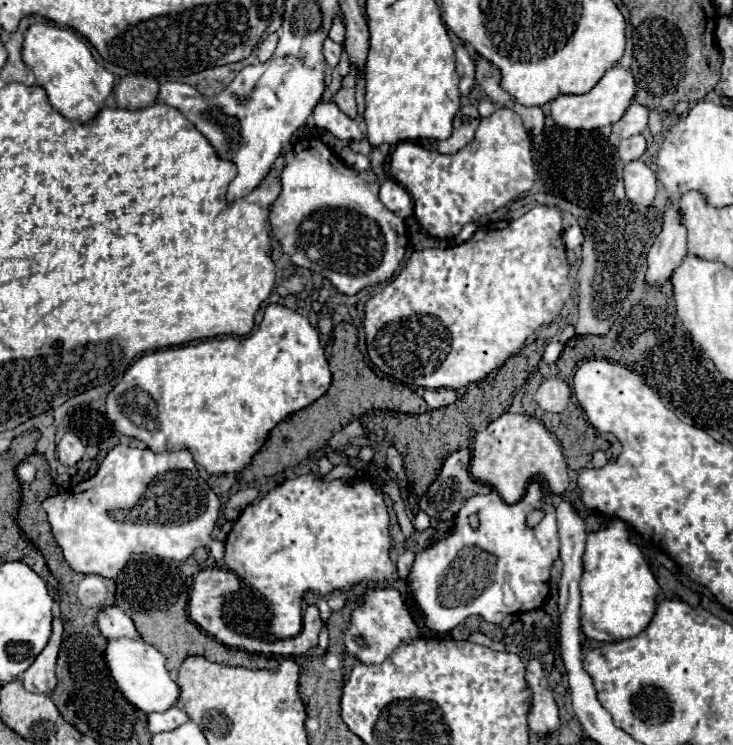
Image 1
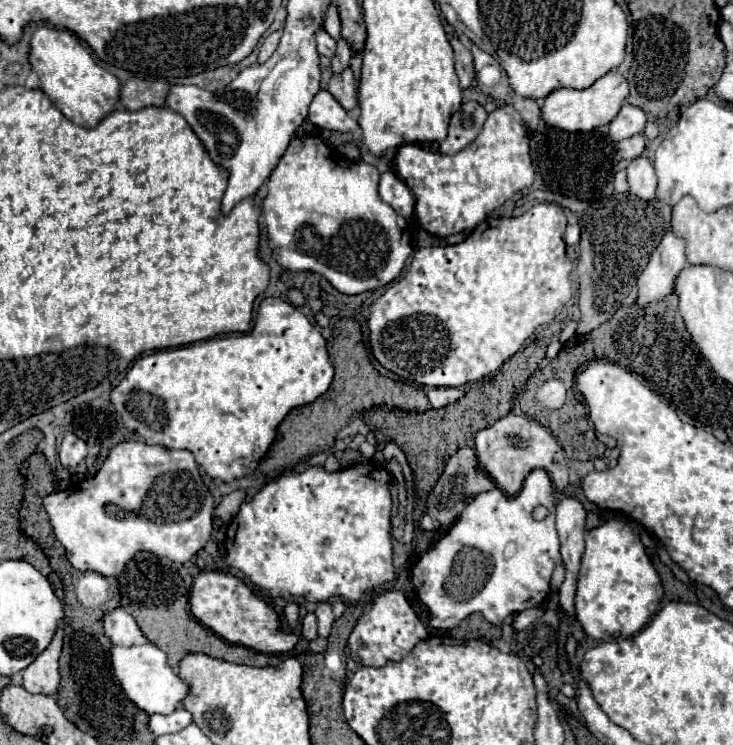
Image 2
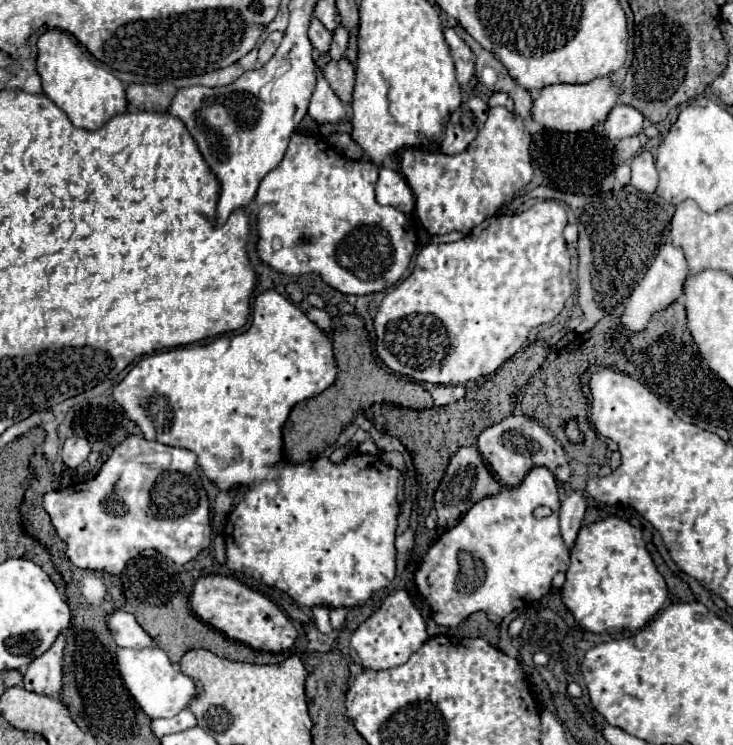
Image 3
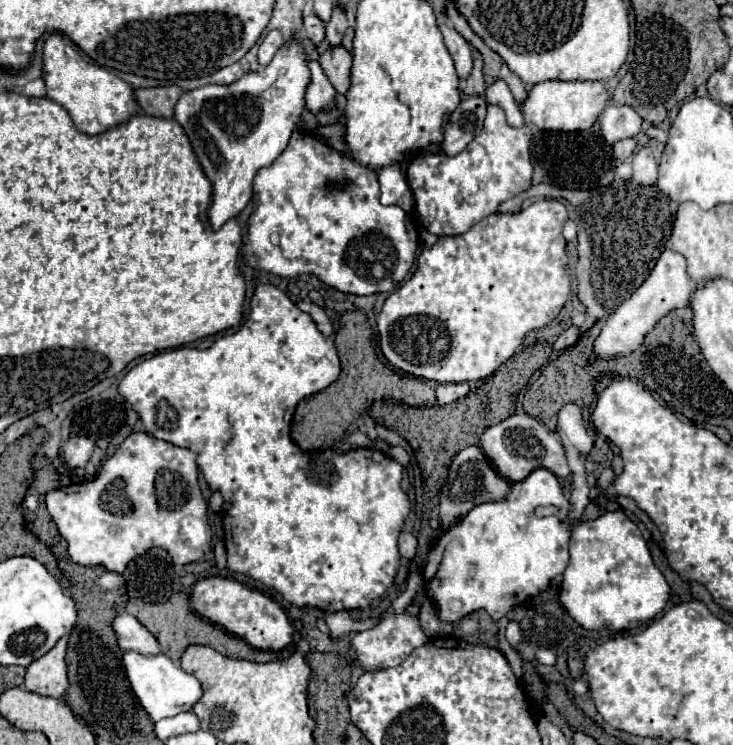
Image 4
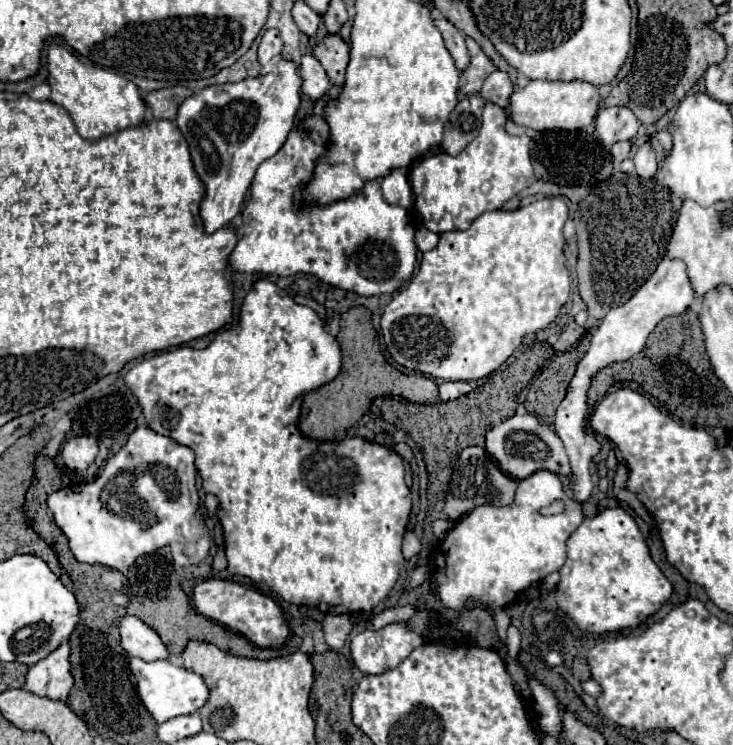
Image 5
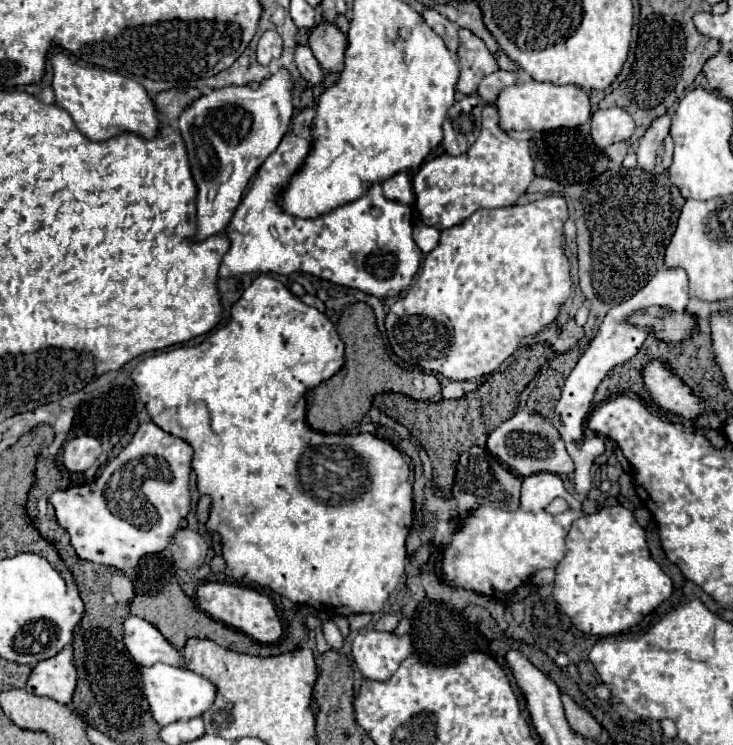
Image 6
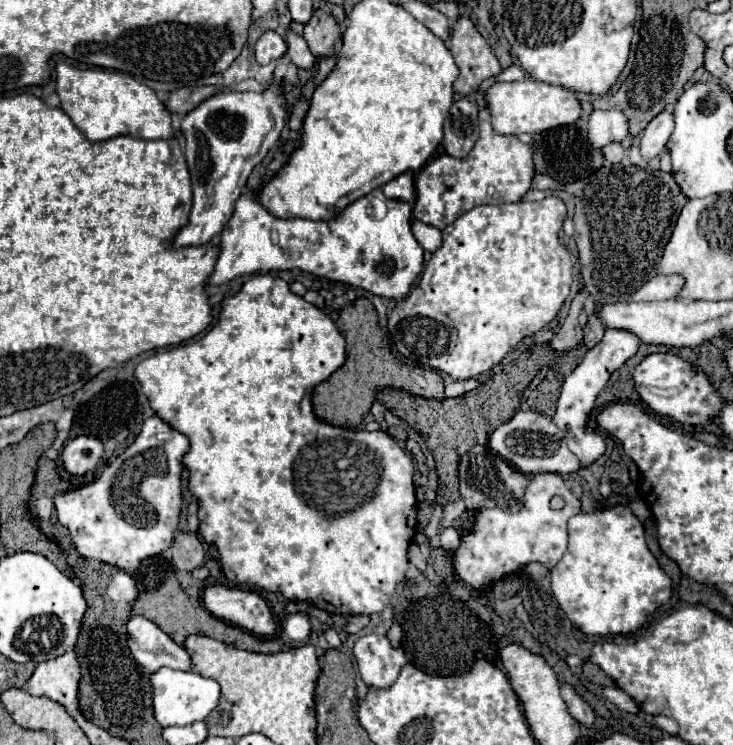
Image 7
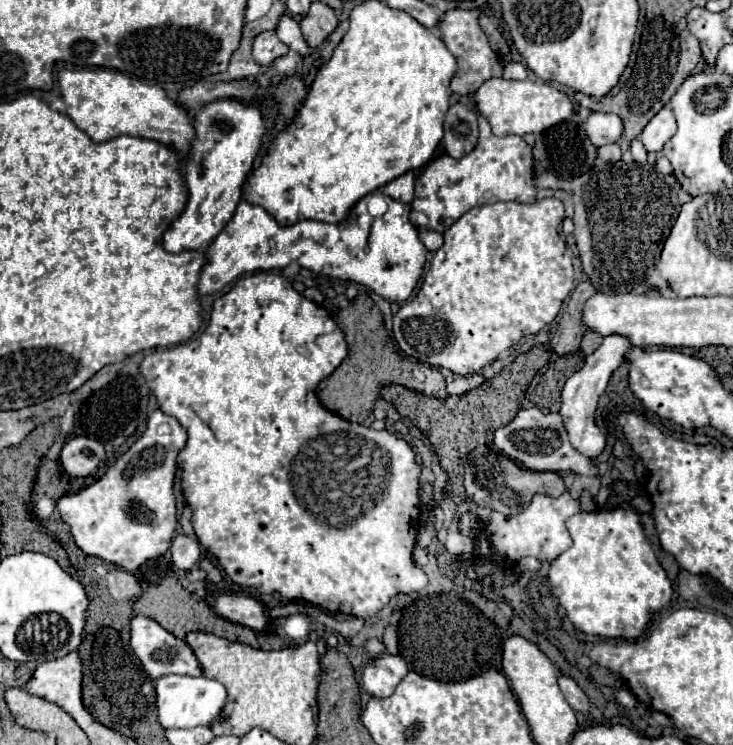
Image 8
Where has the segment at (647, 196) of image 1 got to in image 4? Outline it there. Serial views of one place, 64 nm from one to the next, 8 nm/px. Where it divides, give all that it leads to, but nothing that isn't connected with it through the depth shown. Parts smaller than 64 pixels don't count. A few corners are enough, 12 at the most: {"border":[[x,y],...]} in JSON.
{"border":[[650,148],[632,158],[632,180],[640,186],[656,184],[658,170]]}

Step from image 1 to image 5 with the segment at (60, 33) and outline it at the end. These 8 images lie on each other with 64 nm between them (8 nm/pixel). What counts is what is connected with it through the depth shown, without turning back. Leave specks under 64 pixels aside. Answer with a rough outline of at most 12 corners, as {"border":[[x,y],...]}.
{"border":[[48,48],[50,100],[82,138],[144,120],[132,82]]}

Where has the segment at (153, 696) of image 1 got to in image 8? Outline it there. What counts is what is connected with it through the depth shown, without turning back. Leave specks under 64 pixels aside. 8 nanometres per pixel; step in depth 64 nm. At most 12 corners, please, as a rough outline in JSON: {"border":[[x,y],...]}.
{"border":[[204,676],[156,680],[164,728],[210,726],[226,688]]}

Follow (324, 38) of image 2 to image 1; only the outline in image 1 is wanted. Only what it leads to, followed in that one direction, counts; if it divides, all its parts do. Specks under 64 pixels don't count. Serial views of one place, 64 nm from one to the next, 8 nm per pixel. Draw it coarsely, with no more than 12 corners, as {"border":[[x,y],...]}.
{"border":[[324,40],[324,56],[332,68],[338,66],[344,46]]}

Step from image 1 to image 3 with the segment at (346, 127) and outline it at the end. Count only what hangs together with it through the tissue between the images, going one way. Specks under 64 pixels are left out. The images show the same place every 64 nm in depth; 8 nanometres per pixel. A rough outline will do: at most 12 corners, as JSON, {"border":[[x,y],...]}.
{"border":[[318,72],[308,116],[318,124],[346,122],[346,110]]}

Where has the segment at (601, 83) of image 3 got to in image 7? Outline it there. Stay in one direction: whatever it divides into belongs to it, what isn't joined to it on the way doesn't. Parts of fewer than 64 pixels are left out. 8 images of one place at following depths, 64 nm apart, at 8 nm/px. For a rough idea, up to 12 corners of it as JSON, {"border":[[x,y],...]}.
{"border":[[538,80],[486,92],[498,134],[544,132],[582,118],[576,92]]}

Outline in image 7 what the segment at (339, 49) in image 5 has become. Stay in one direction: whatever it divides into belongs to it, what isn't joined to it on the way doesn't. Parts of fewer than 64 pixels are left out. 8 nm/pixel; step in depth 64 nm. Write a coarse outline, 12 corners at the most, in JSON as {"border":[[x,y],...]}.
{"border":[[322,10],[304,26],[316,58],[336,54],[342,38],[336,20]]}

